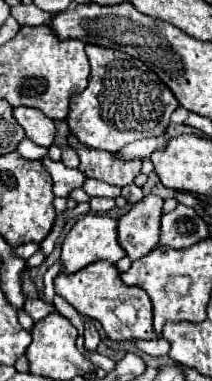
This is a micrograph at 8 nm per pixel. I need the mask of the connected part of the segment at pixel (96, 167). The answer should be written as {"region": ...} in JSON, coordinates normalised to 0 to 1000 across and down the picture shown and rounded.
{"region":[[[321,354],[321,375],[377,407],[377,438],[368,444],[425,470],[500,475],[500,480],[547,486],[547,491],[594,491],[660,454],[660,438],[670,438],[660,417],[604,423],[604,428],[566,423],[566,417],[547,417],[538,402],[425,391],[425,386],[387,381],[368,365],[349,365],[349,354]]]}

